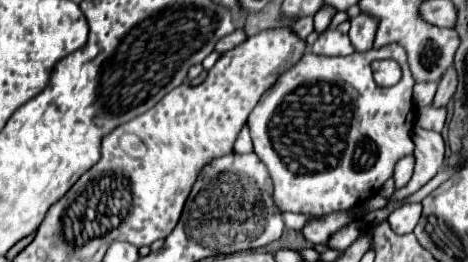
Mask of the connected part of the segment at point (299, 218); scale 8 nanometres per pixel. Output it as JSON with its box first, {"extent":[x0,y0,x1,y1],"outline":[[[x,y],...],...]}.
{"extent":[283,212,313,232],"outline":[[[285,212],[283,214],[283,220],[285,220],[285,226],[287,228],[293,228],[293,230],[299,232],[299,228],[303,228],[303,224],[307,220],[313,220],[313,218],[311,216],[303,216],[303,214],[289,214],[289,212]]]}

